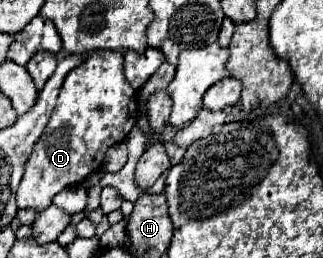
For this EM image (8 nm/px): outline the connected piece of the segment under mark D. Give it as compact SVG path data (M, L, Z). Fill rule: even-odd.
M94 51L88 59L84 59L78 67L74 67L60 89L56 107L50 115L50 121L42 133L42 137L34 143L34 149L26 161L24 177L16 191L18 209L34 209L44 211L52 205L52 197L66 187L82 183L90 173L98 171L104 165L104 157L108 147L126 139L130 129L136 125L138 107L136 107L136 91L128 85L122 75L122 53L120 51Z

